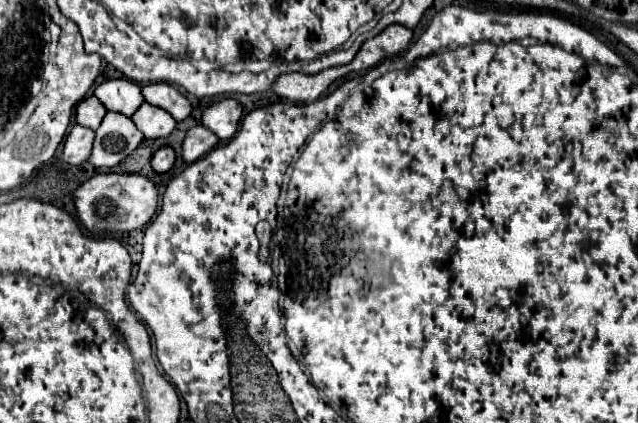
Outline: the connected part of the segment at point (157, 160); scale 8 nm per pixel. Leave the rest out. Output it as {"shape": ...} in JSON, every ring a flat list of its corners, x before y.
{"shape":[[161,147,161,149,153,155,151,167,153,167,153,171,157,171,157,173,165,173,165,171,171,169,173,161,175,161,173,149,171,149,171,147]]}

